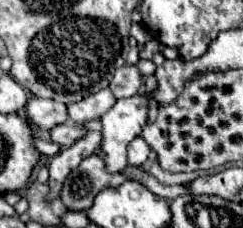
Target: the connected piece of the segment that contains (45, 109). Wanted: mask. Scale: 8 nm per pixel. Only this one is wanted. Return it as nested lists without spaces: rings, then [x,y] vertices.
[[[31,97],[27,101],[27,119],[33,127],[41,129],[41,131],[49,131],[55,125],[67,123],[69,115],[67,115],[67,107],[63,103],[51,101],[51,99],[39,99],[39,97]]]

